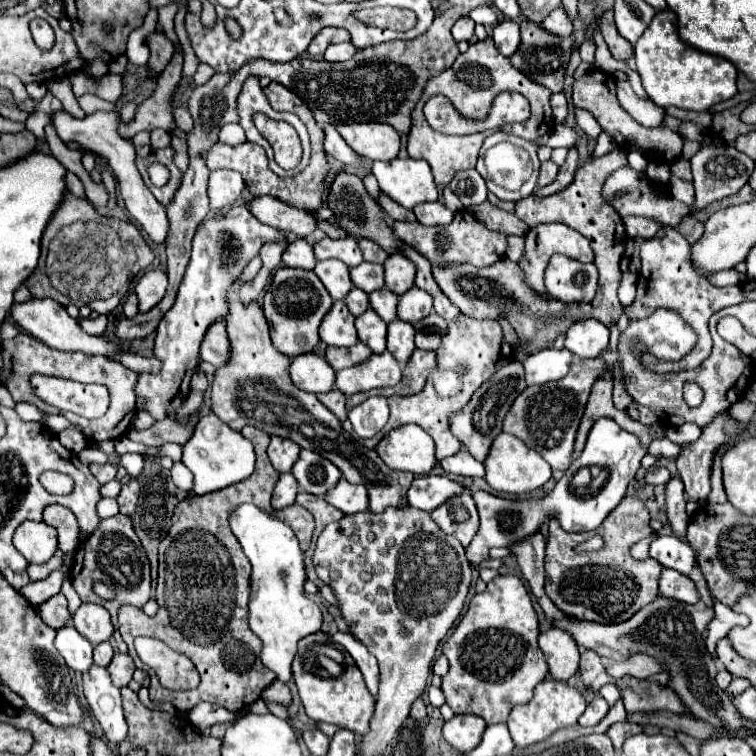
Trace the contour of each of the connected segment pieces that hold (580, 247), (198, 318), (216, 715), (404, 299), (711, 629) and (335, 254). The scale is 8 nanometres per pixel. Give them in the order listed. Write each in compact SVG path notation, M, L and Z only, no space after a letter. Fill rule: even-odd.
M548 223L548 225L538 225L534 229L528 231L526 235L526 249L524 249L524 257L518 261L520 269L524 269L524 283L528 287L534 289L534 293L538 293L540 297L550 297L548 291L546 291L546 285L544 285L544 269L548 265L548 259L552 255L566 255L566 257L572 257L576 261L582 261L582 263L592 263L594 261L594 253L592 253L592 247L588 243L588 239L580 233L576 233L574 229L562 225L562 223Z
M236 205L226 213L212 215L198 227L198 233L194 235L194 243L192 243L190 263L180 283L176 301L172 309L162 317L156 329L154 357L162 361L160 373L138 373L138 381L136 381L136 397L144 399L140 409L152 415L156 421L162 421L168 417L180 425L186 425L192 417L202 419L204 415L210 413L210 407L202 405L192 415L184 415L184 417L178 415L178 409L184 405L190 393L188 365L192 365L192 369L198 365L200 343L210 323L214 323L220 317L226 317L228 287L238 279L240 271L248 265L252 257L258 255L260 247L268 241L284 241L284 233L268 225L262 225L246 205Z
M200 703L192 711L188 711L188 721L192 725L196 725L196 729L200 729L200 733L204 733L208 727L212 727L216 723L234 721L238 715L240 713L226 711L226 709L218 707L218 705L212 705L212 703Z
M412 287L398 301L398 319L408 321L412 325L424 319L430 311L432 311L432 297L418 287Z
M712 597L714 601L714 611L716 611L716 617L714 621L708 625L708 637L706 637L706 645L708 645L708 651L714 660L717 660L716 656L716 643L734 627L734 625L748 625L748 619L744 615L738 615L734 613L732 609L728 609L726 605L722 605L716 597Z
M324 237L322 241L318 241L314 245L314 253L316 253L316 259L320 259L320 261L322 259L340 259L348 267L356 267L364 261L362 251L358 249L356 239L352 239L352 237L342 237L342 239Z

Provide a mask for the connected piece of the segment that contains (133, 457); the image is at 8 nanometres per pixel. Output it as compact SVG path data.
M128 453L128 455L122 455L120 459L122 459L122 465L126 467L126 471L128 471L130 477L138 477L138 475L142 473L142 469L144 469L142 455L138 455L138 453Z

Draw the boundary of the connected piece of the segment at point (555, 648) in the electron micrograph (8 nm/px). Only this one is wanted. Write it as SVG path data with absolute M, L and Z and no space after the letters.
M550 627L548 631L540 633L540 649L554 679L568 681L578 671L580 653L570 633L558 627Z

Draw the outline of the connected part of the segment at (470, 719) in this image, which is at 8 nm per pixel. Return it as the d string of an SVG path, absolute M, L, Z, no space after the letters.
M454 715L444 723L444 739L460 753L468 753L482 741L484 729L486 721L476 715Z

